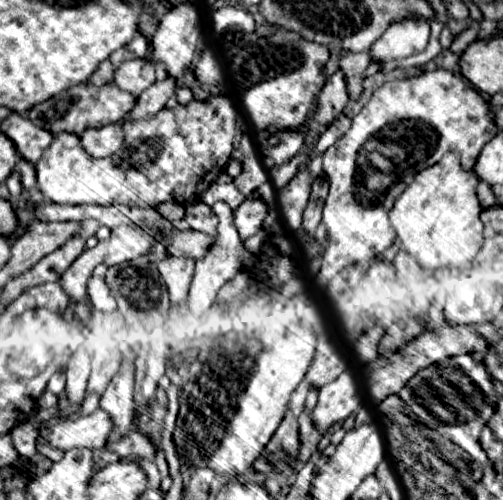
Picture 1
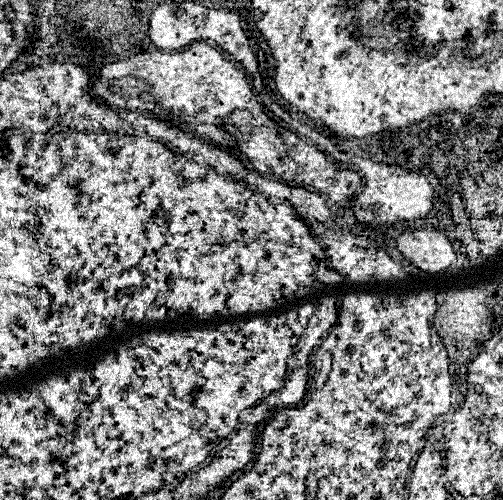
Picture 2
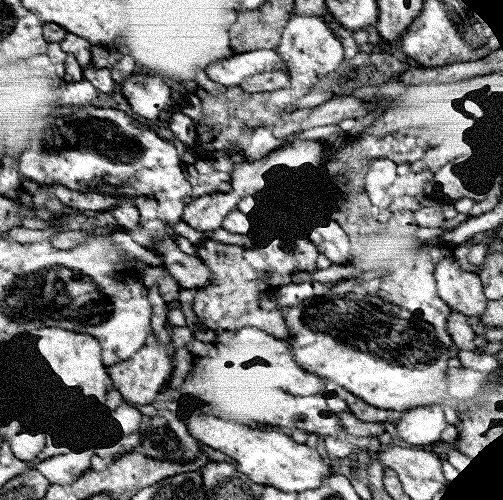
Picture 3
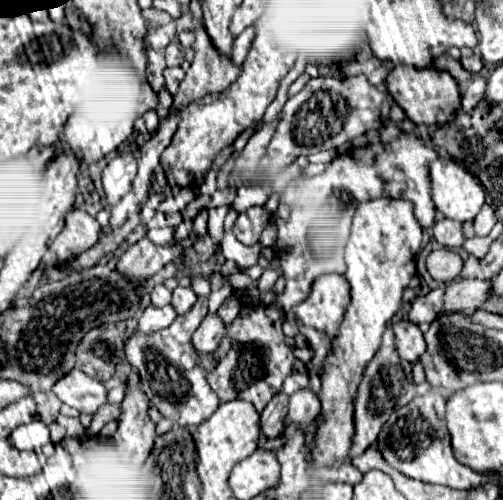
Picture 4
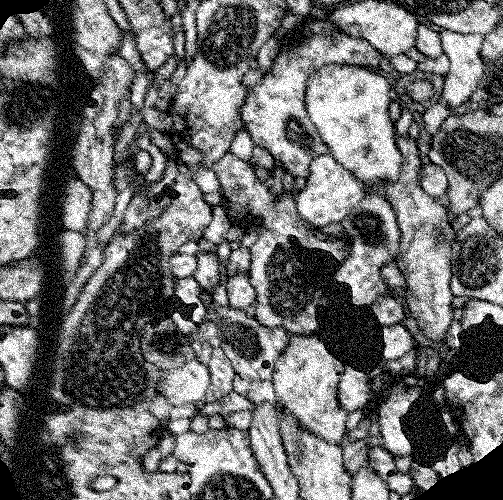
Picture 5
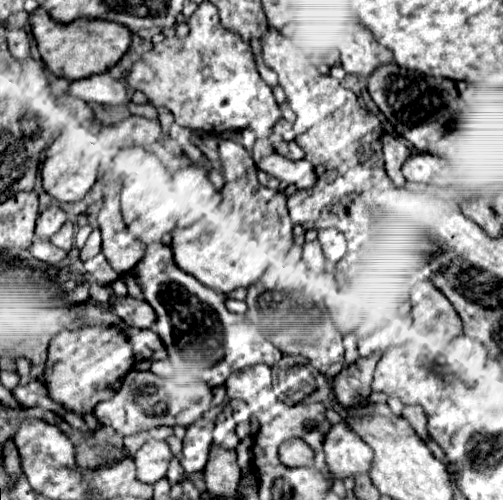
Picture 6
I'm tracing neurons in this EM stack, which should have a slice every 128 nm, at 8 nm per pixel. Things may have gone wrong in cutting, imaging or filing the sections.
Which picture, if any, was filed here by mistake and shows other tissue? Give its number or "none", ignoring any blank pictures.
2

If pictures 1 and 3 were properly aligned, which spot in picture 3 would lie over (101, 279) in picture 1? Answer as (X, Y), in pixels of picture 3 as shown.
(365, 155)

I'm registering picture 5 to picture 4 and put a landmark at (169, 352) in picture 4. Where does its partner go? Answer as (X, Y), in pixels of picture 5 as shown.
(215, 307)

